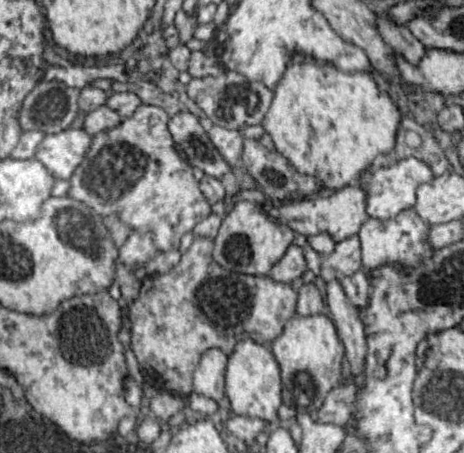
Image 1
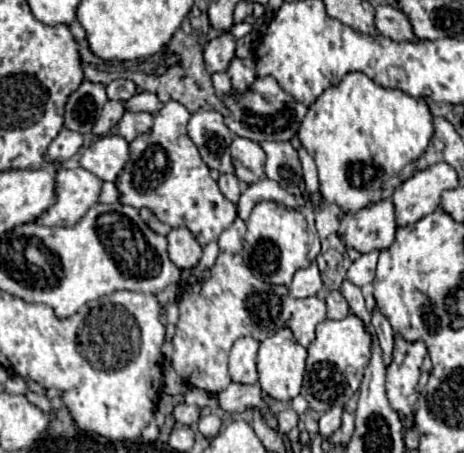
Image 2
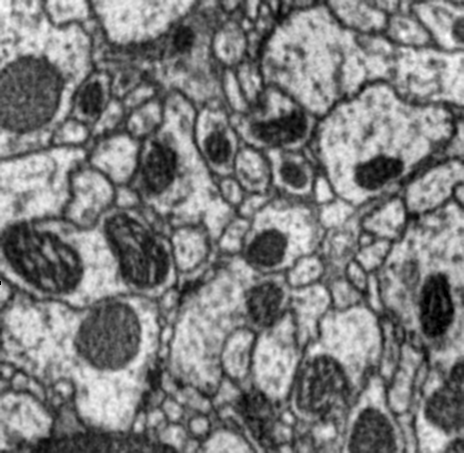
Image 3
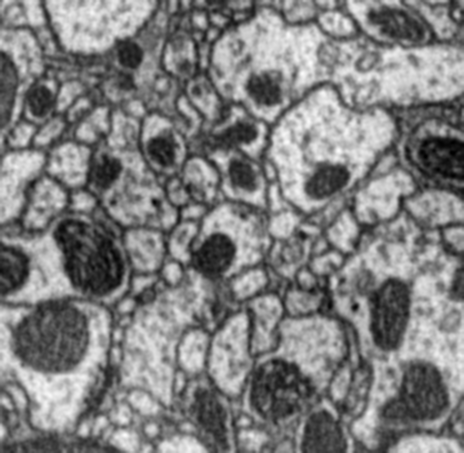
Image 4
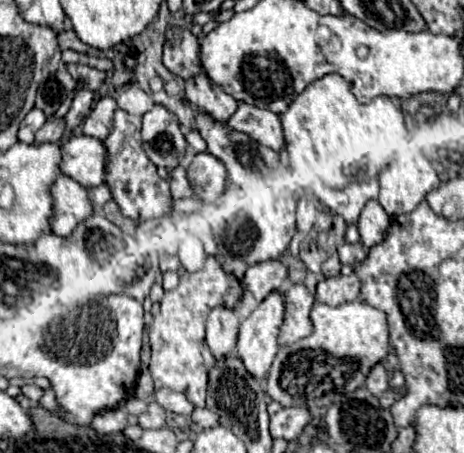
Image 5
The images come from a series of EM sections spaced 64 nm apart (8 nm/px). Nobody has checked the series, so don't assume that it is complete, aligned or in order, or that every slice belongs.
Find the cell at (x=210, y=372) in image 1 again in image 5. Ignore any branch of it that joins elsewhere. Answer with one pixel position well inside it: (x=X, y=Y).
(x=222, y=329)

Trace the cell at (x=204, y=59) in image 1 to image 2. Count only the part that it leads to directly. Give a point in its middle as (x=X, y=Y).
(x=244, y=72)

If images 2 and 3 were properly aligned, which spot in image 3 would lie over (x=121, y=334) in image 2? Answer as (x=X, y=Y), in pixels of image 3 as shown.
(x=123, y=334)

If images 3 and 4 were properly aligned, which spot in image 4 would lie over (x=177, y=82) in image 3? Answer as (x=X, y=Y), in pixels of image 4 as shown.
(x=123, y=96)

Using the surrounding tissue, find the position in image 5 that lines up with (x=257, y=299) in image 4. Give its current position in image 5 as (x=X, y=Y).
(x=283, y=290)

